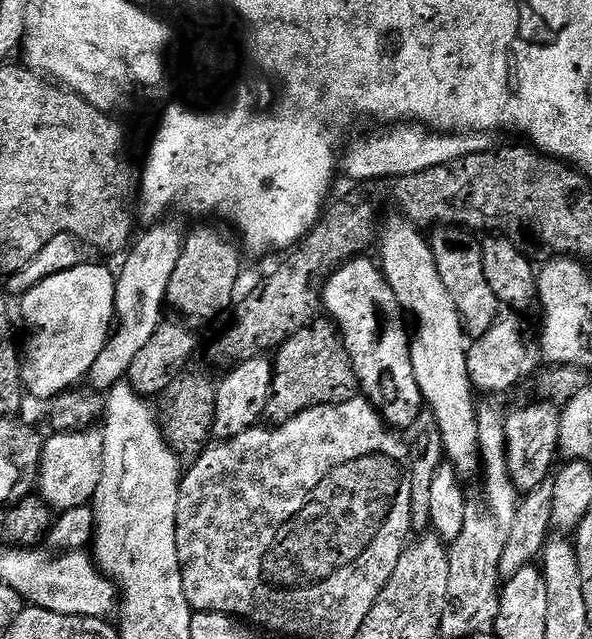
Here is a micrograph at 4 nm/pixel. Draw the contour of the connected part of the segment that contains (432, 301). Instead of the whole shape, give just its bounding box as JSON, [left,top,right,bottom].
[380,215,480,475]

